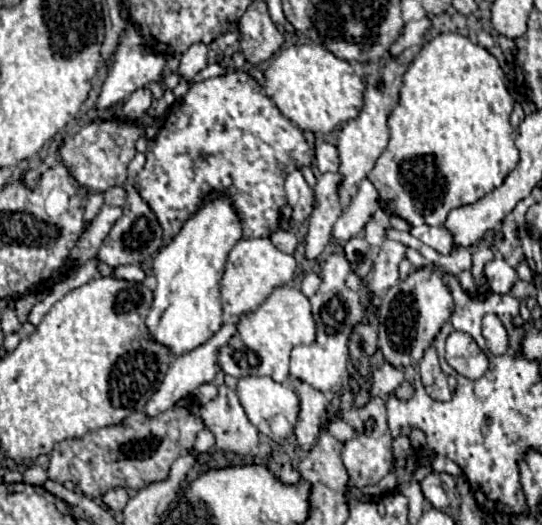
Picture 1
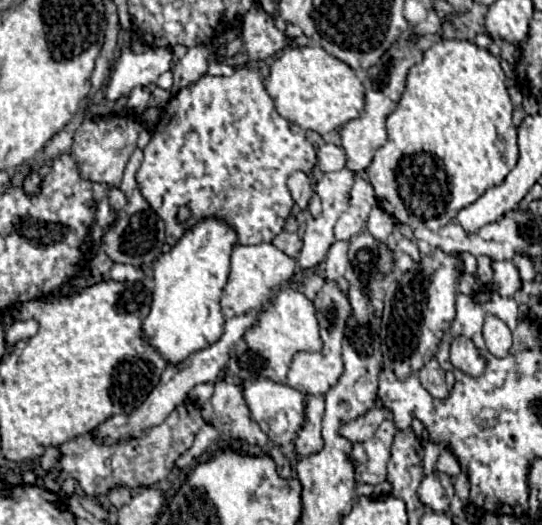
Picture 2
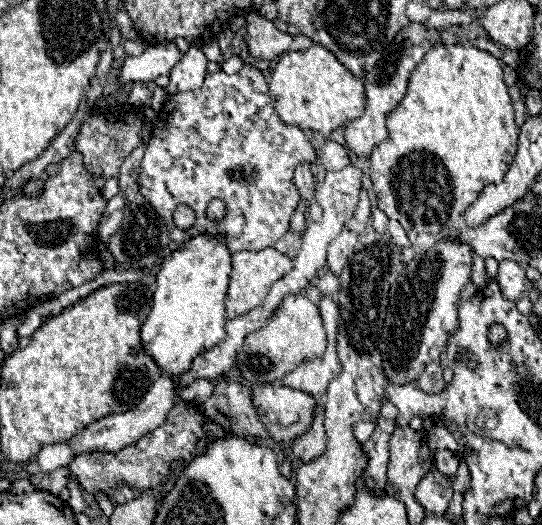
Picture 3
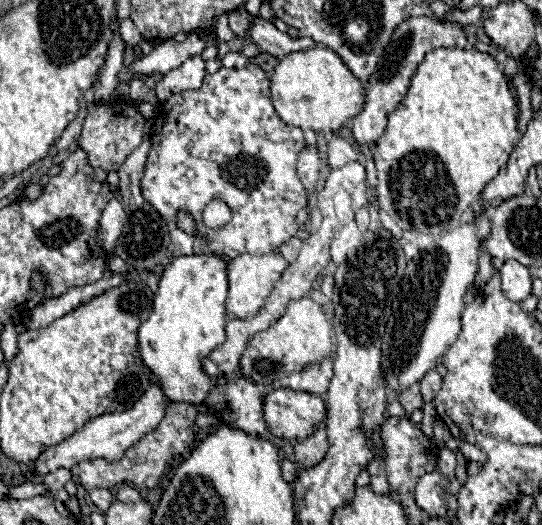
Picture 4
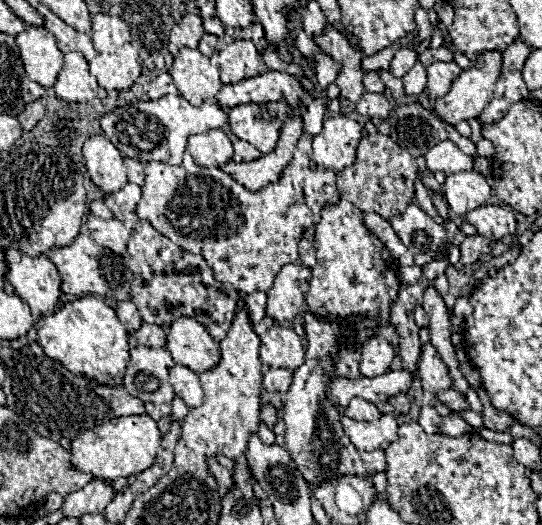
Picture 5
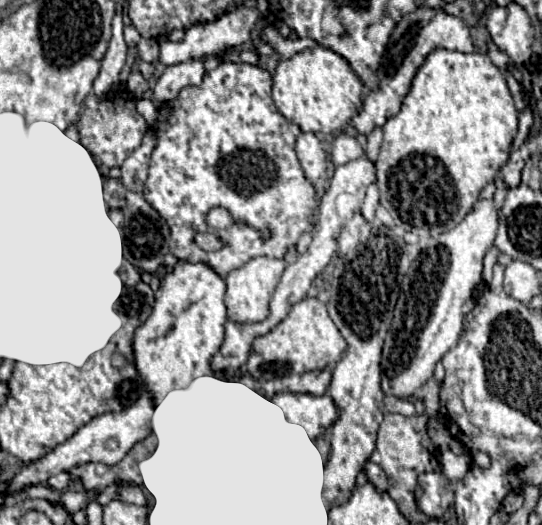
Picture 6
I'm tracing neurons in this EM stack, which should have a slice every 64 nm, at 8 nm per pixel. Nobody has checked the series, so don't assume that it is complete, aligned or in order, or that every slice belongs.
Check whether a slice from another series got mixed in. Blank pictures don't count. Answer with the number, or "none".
5

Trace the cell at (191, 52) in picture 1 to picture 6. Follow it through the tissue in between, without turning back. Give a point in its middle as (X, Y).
(189, 74)

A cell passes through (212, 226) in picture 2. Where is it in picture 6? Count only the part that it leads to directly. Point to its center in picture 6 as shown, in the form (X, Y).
(174, 348)

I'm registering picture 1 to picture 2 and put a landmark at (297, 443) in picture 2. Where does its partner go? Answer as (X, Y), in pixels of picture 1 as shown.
(297, 443)

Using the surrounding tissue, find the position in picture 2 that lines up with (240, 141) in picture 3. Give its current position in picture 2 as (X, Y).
(240, 141)

